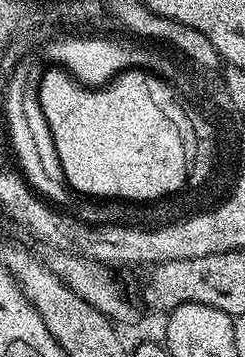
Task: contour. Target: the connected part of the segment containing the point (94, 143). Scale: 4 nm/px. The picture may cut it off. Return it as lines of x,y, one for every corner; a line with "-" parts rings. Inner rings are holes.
48,68
45,74
41,73
39,75
39,79
42,112
46,116
46,124
50,124
50,136
54,136
54,148
58,148
58,160
62,164
64,182
69,187
72,185
74,189
81,190
84,194
97,194
100,198
113,198
113,200
120,200
124,194
164,194
172,196
175,190
185,189
188,181
190,150
189,147
184,147
184,134
180,130
187,131
189,123
185,114
185,107
180,107
178,100
180,98
177,97
173,87
167,81
163,81
155,74
145,72
140,68
133,68
121,74
119,78
112,79
108,85
95,88
77,82
68,71
59,68

